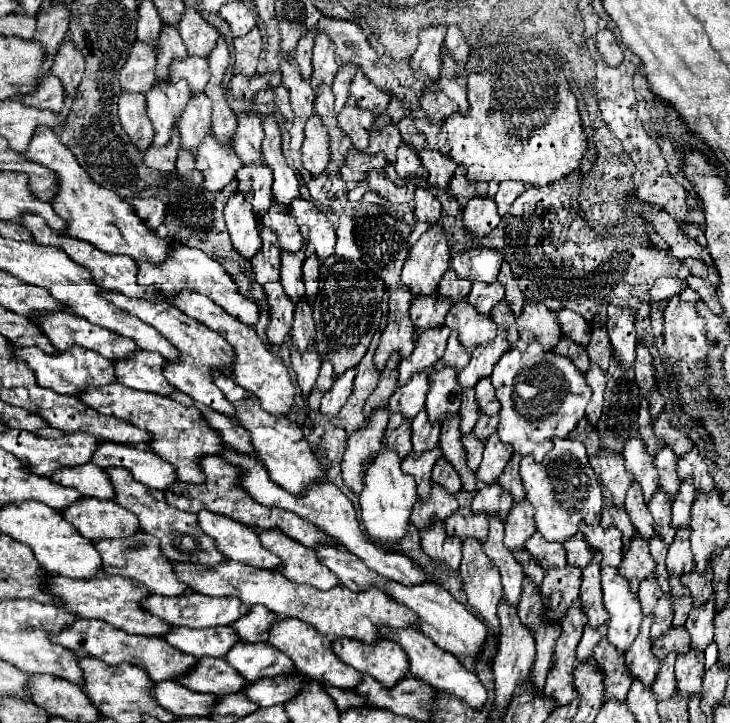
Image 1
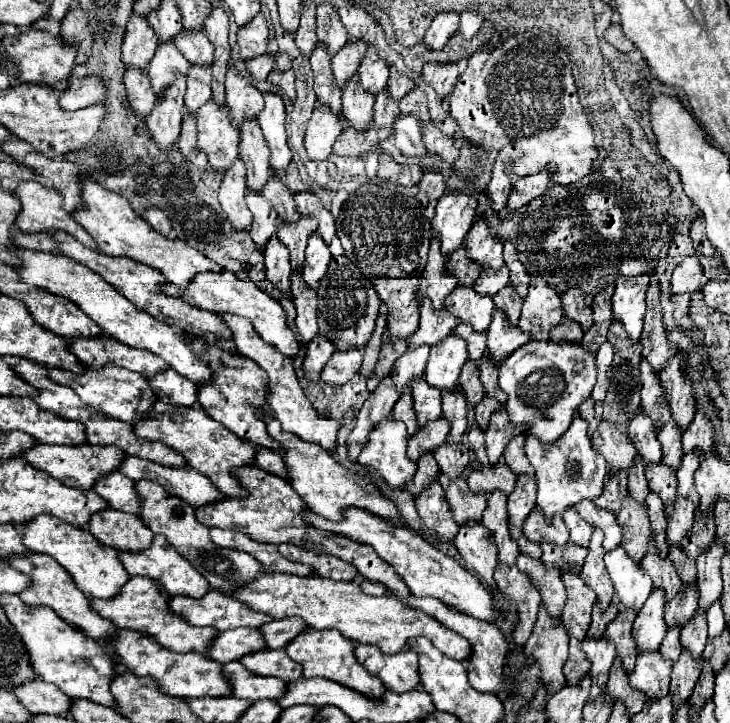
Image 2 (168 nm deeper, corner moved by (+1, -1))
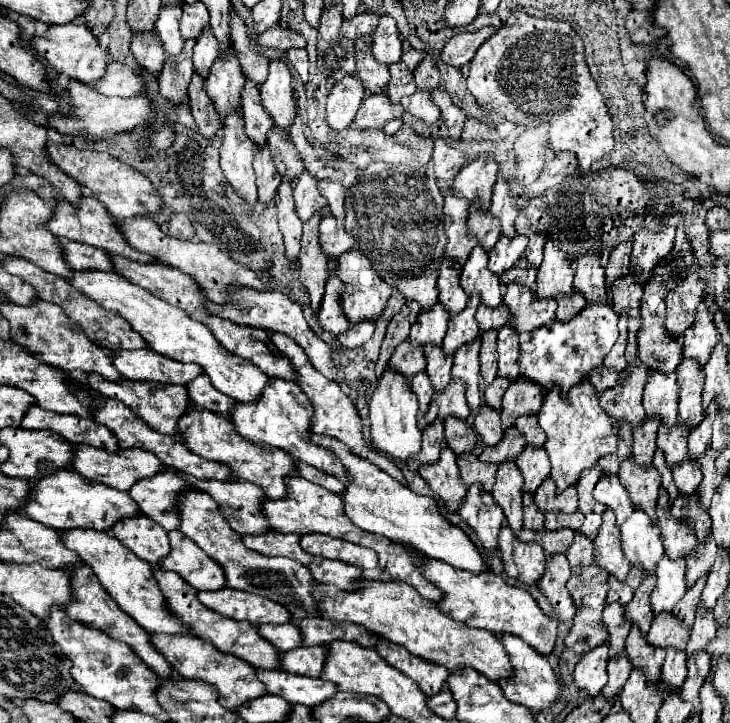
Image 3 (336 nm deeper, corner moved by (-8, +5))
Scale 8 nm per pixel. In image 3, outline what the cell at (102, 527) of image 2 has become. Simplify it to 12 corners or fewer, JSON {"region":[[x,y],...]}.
{"region":[[145,514],[111,532],[149,564],[169,552],[165,528]]}

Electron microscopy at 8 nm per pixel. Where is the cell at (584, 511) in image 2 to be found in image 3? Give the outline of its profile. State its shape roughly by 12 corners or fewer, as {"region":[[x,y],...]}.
{"region":[[601,478],[593,490],[597,502],[611,508],[617,526],[633,514],[633,502],[619,478]]}

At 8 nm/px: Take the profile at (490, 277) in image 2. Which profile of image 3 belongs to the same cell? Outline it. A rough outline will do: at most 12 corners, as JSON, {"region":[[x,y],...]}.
{"region":[[501,236],[489,252],[489,270],[501,276],[517,264],[525,236]]}

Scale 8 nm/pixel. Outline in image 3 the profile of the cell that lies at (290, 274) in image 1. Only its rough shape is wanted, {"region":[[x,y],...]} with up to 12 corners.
{"region":[[303,172],[293,184],[295,210],[303,222],[327,204],[317,180]]}

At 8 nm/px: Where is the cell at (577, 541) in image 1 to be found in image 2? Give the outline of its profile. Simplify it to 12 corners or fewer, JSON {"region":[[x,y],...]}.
{"region":[[576,508],[562,514],[570,542],[588,546],[592,526]]}

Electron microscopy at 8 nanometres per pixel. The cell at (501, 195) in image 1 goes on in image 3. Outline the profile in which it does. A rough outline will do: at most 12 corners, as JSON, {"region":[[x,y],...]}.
{"region":[[571,152],[547,160],[537,182],[527,186],[529,198],[545,194],[577,168]]}

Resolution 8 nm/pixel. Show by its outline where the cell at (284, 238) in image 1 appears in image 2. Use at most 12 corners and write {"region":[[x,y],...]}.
{"region":[[270,176],[262,194],[278,216],[296,220],[294,194],[278,176]]}

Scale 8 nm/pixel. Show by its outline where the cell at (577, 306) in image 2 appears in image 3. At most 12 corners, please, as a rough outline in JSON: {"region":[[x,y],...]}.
{"region":[[599,254],[577,258],[575,290],[587,302],[605,302]]}

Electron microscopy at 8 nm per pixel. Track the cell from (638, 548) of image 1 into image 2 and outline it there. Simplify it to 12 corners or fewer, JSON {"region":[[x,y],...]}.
{"region":[[626,496],[616,512],[622,546],[642,560],[650,540],[646,506]]}

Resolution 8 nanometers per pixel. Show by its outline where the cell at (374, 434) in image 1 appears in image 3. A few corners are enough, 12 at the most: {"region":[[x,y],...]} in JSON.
{"region":[[409,340],[399,344],[389,360],[389,370],[411,382],[425,370],[421,346]]}

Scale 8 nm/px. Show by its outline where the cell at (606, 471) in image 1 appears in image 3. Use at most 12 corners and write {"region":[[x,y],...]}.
{"region":[[637,358],[629,378],[607,390],[599,402],[615,430],[627,422],[639,428],[647,368]]}

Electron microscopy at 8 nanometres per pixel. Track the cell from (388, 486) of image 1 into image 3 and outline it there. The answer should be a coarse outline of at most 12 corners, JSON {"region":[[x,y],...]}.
{"region":[[385,370],[369,404],[373,448],[421,452],[417,398]]}

